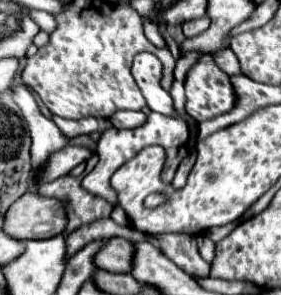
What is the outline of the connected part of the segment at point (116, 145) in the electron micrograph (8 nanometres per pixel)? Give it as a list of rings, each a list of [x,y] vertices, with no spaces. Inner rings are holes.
[[[149,113],[147,121],[141,127],[135,127],[135,129],[115,129],[115,127],[111,127],[97,141],[99,163],[95,165],[95,169],[89,175],[85,175],[83,187],[89,193],[95,193],[95,195],[107,199],[111,205],[117,205],[117,193],[111,189],[109,179],[111,179],[113,171],[119,169],[125,163],[125,159],[131,159],[135,153],[139,153],[147,145],[161,145],[165,149],[167,163],[165,163],[165,173],[161,175],[161,179],[165,183],[171,183],[175,173],[177,173],[179,163],[187,157],[187,139],[189,139],[189,127],[187,127],[187,123],[183,123],[183,119],[167,119],[165,115],[159,115],[159,113]]]

